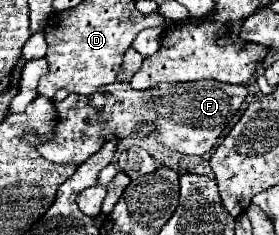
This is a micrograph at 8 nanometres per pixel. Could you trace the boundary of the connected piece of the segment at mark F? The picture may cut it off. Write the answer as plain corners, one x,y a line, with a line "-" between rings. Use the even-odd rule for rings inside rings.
128,48
124,54
124,64
118,72
118,80
110,86
100,88
94,94
80,96
78,102
68,110
68,116
56,126
56,136
50,142
40,144
36,136
28,134
26,140
38,144
38,152
50,162
58,164
82,164
92,154
96,154
104,142
116,138
128,138
136,124
148,120
170,120
170,130
174,132
174,150
182,154
206,154
216,144
218,136
232,120
232,116
240,110
242,102
250,94
248,86
222,84
214,80
198,80
196,84
160,84
152,90
134,90
130,80
134,72
140,68
140,54
134,48
-
128,84
128,88
124,88

